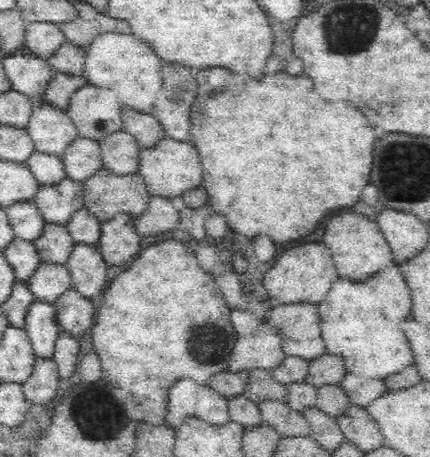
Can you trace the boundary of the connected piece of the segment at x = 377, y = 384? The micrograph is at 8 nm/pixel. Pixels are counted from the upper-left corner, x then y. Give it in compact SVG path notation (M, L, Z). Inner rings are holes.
M345 371L338 384L344 389L348 402L365 407L370 401L382 396L387 389L381 379L362 378L362 374Z

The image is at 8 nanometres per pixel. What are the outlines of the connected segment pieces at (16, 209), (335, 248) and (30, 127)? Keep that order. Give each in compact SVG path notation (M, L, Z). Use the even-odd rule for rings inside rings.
M32 199L13 202L5 208L5 213L14 236L34 241L42 233L45 220Z
M342 214L332 218L324 228L324 242L332 250L332 260L336 264L338 276L348 278L366 278L374 272L384 270L392 264L390 248L386 246L386 240L382 238L378 223L372 222L364 214Z
M46 104L35 105L23 128L30 136L35 151L55 157L60 156L78 137L74 123L65 111Z

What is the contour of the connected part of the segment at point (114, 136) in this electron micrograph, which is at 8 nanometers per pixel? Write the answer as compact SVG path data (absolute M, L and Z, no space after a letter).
M122 129L96 139L101 166L111 173L124 175L135 172L140 146Z

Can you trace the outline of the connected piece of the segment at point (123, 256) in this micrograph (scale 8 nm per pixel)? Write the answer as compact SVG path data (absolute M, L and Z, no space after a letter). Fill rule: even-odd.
M127 212L116 213L112 218L101 221L100 238L95 243L95 246L107 265L125 264L138 254L138 250L140 250L139 235L135 232L133 224L134 216Z

